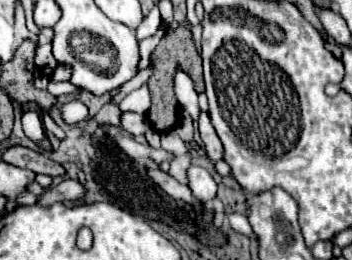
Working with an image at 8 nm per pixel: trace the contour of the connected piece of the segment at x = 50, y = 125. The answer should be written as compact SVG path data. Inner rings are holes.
M46 112L42 113L42 122L46 131L52 132L59 140L63 140L66 137L64 130Z

